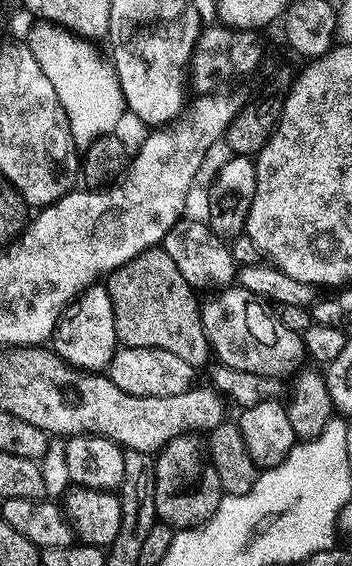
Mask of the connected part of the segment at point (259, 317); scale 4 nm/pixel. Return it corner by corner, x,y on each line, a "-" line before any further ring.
238,285
225,286
207,304
198,308
199,325
202,338
207,340
207,346
213,352
214,358
220,364
248,373
257,373
282,377
291,366
300,358
304,358
303,340
300,335
285,329
274,314
271,315
262,307
264,305
258,298

